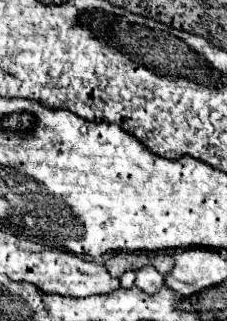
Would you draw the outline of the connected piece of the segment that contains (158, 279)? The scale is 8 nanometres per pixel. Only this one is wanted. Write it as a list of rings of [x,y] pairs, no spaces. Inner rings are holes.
[[[143,267],[143,269],[135,271],[135,273],[137,273],[135,285],[137,285],[141,291],[149,293],[149,295],[155,293],[155,291],[159,291],[159,289],[165,285],[163,275],[161,275],[155,267]]]

